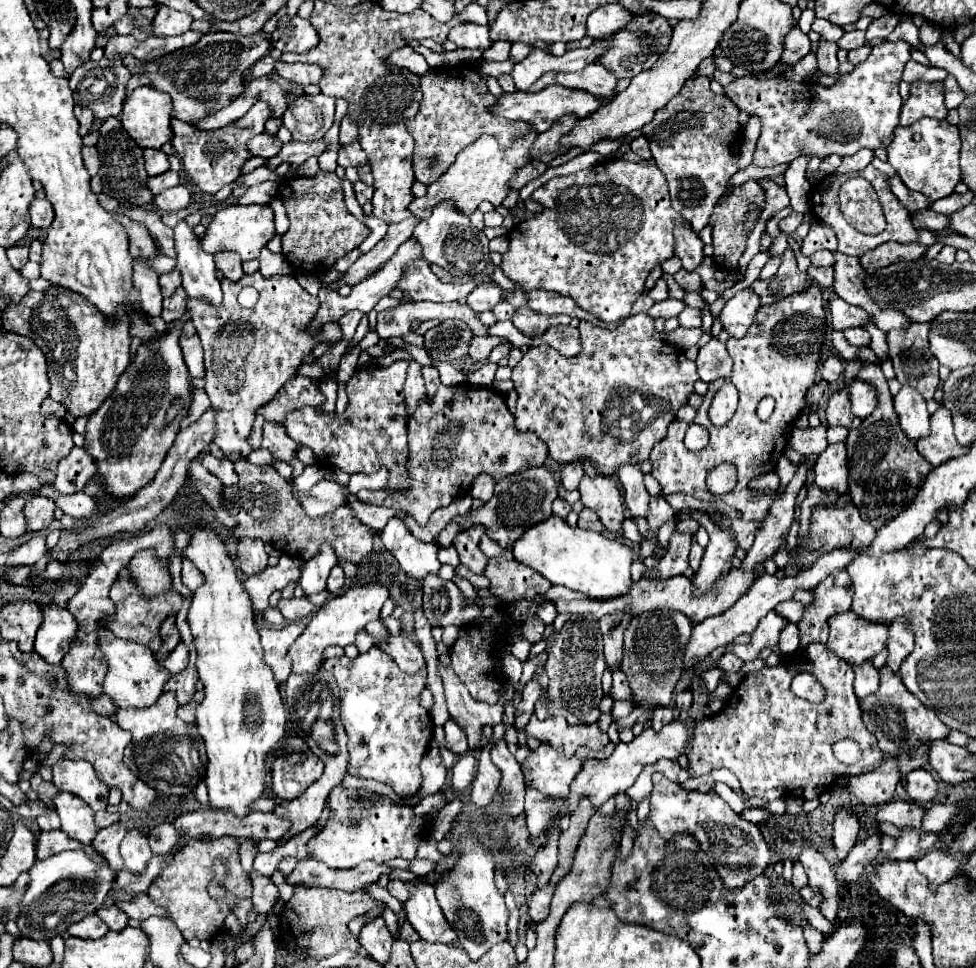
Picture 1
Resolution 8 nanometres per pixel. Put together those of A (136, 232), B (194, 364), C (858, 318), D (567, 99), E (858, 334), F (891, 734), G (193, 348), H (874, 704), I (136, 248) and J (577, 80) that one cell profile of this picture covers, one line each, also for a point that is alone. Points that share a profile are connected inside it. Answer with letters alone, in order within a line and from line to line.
A I
B G
C
D
E
F H
J

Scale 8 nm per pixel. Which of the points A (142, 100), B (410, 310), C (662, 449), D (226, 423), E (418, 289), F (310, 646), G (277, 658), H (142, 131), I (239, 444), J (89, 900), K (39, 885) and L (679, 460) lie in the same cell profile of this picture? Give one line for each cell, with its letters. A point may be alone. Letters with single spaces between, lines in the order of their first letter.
A H
B
C L
D I
E
F
G
J K

